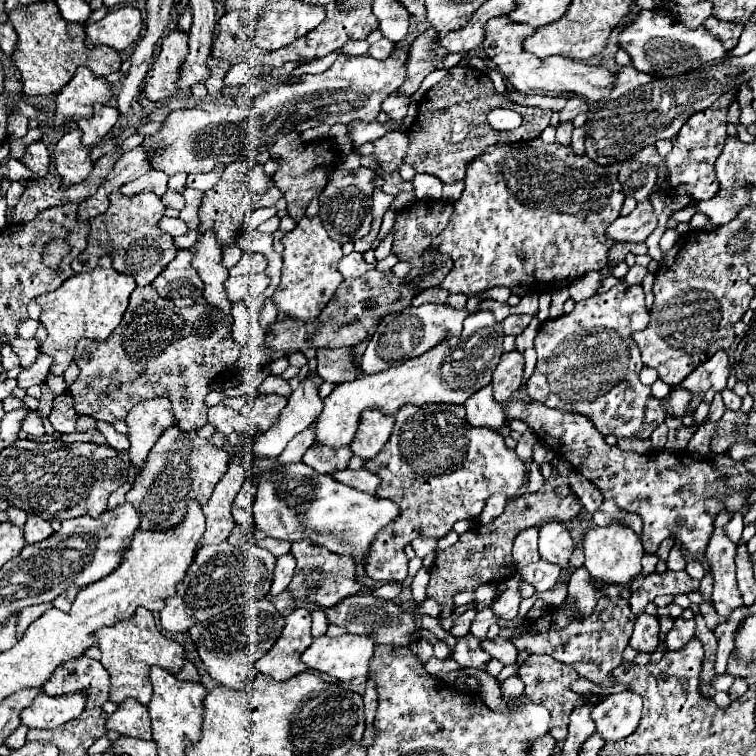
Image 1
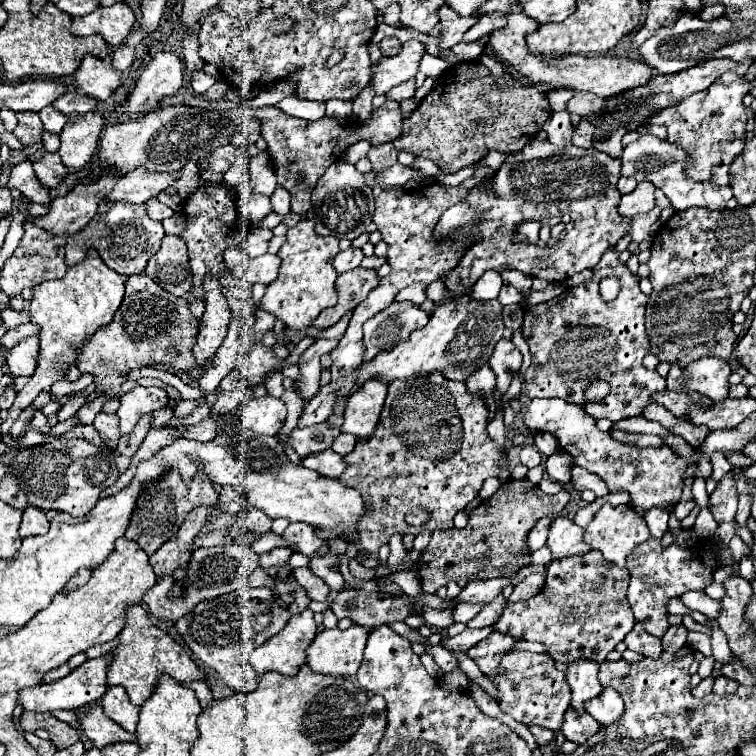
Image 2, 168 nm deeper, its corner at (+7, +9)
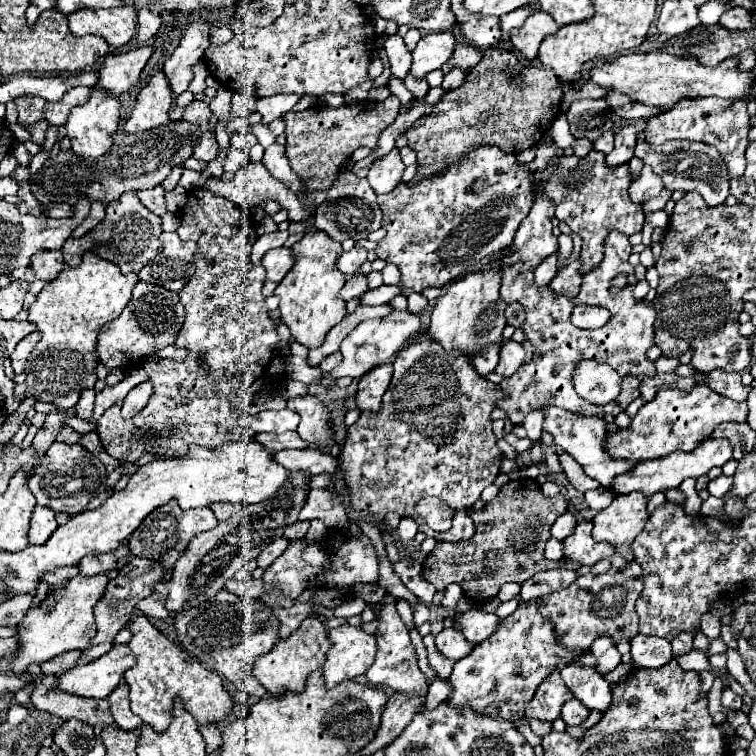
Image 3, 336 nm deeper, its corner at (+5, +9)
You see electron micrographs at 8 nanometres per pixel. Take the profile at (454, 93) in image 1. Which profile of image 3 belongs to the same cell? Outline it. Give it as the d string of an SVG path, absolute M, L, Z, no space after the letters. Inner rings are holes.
M494 48L494 56L490 58L482 58L480 64L476 68L472 68L468 72L466 82L450 92L444 92L442 100L434 106L434 112L430 116L420 118L418 122L412 124L412 128L406 130L406 138L408 138L408 146L412 150L416 150L418 154L418 174L414 176L414 184L418 184L422 178L442 170L444 166L460 160L462 156L466 156L466 152L470 152L470 148L476 148L480 144L494 144L498 148L502 148L504 152L522 152L526 148L532 148L538 144L538 140L550 130L550 124L556 120L556 116L560 114L560 102L562 102L562 82L558 80L558 76L550 70L544 68L506 68L506 60L514 60L510 56L512 50L504 50L502 48ZM510 76L522 76L526 82L526 88L518 90L510 84Z

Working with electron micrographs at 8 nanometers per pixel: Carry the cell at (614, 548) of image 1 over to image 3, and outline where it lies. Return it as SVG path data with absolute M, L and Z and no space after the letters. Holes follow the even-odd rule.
M630 492L616 496L612 504L596 514L592 536L596 542L608 542L626 560L634 560L630 544L642 532L648 520L646 496L642 492Z

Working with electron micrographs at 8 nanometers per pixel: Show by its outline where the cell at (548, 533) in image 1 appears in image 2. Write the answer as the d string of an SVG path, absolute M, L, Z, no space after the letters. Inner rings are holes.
M560 516L554 518L550 528L548 528L548 540L546 546L552 552L554 560L562 560L574 554L584 554L588 552L588 544L582 540L584 530L576 526L570 518Z

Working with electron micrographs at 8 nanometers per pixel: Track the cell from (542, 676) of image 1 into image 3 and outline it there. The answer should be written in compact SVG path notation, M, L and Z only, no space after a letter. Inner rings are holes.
M552 672L536 690L534 698L526 706L526 718L538 718L554 722L560 716L560 708L564 702L574 698L574 694L566 688L560 678L560 672Z

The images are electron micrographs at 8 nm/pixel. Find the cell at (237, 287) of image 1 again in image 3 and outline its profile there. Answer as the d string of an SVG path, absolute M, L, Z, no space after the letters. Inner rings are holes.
M274 248L262 258L262 266L266 268L266 280L280 282L286 272L294 266L294 256L290 248Z

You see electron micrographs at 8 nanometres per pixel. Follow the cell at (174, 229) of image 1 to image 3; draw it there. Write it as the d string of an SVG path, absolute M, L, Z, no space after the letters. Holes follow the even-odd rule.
M158 186L158 188L152 188L152 190L142 190L142 192L136 192L138 200L150 210L154 212L156 216L162 216L166 212L166 204L164 204L164 188Z

